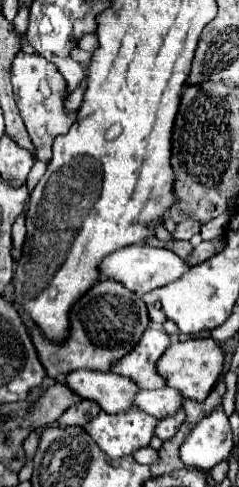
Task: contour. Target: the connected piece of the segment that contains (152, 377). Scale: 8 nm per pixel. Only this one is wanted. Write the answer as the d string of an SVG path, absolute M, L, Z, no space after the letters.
M147 330L143 334L139 346L131 354L127 354L119 364L115 364L113 372L129 376L137 382L139 388L155 390L167 386L165 378L157 372L157 362L163 356L163 352L169 348L171 340L165 332L161 330Z

